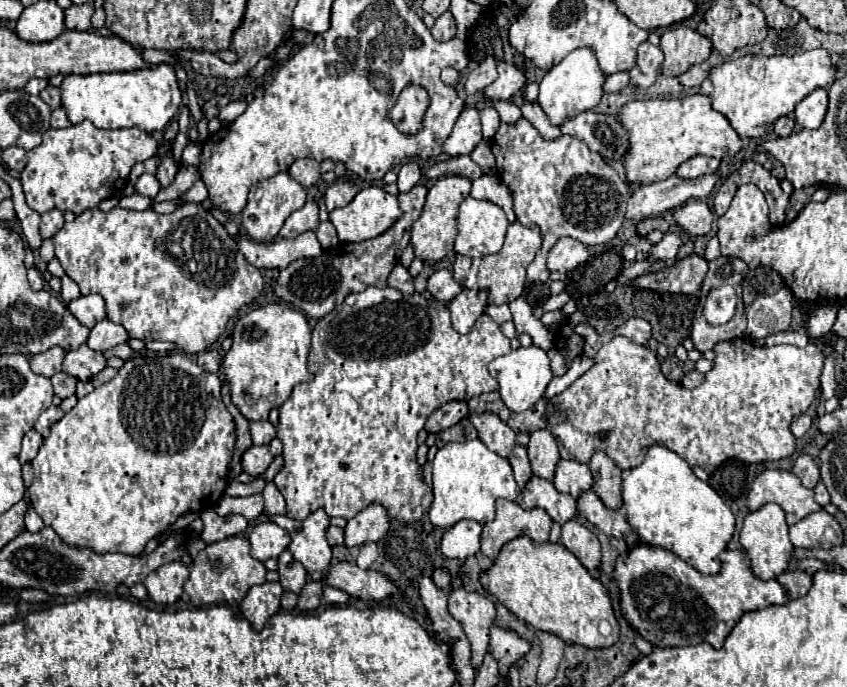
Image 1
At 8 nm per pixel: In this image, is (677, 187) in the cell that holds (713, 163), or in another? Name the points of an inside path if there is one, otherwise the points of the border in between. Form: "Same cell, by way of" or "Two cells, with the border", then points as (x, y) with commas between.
Two cells, with the border (676, 175), (679, 176), (679, 178), (684, 179), (697, 179), (699, 178), (699, 176), (720, 172)

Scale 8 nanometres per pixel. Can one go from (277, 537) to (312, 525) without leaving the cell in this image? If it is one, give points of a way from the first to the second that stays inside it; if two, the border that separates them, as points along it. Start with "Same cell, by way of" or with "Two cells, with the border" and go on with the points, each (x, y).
Two cells, with the border (269, 521), (275, 522), (275, 524), (278, 524), (289, 533), (292, 542), (288, 550)

